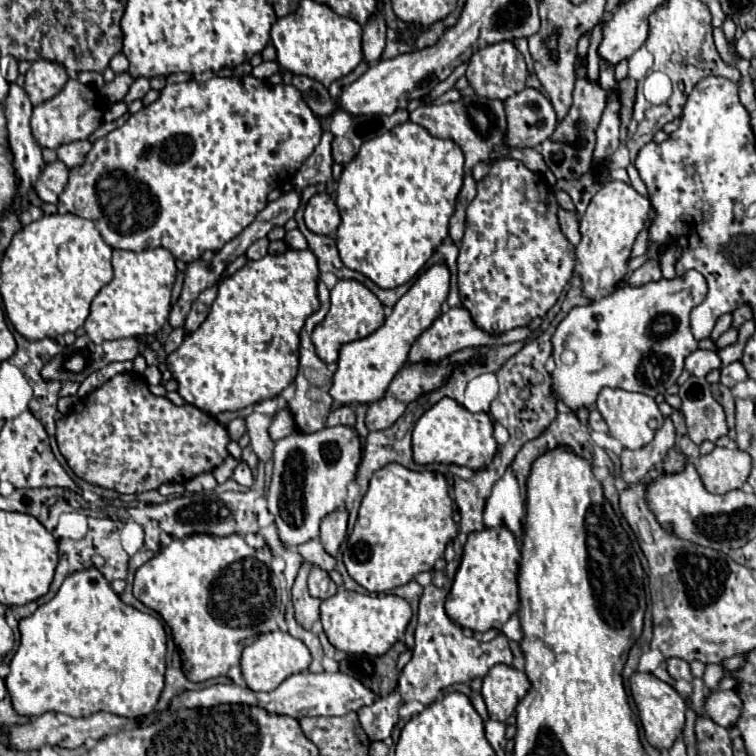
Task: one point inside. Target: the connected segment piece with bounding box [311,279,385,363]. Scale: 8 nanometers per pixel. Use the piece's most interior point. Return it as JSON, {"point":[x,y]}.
{"point":[355,312]}

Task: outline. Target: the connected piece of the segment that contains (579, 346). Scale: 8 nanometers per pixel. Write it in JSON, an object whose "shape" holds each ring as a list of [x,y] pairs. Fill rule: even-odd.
{"shape":[[[685,271],[681,277],[659,279],[655,283],[645,283],[643,287],[631,287],[625,281],[601,301],[571,309],[557,325],[551,339],[557,363],[553,371],[553,393],[563,397],[571,411],[591,407],[601,387],[637,391],[651,397],[663,395],[677,383],[685,357],[697,349],[697,341],[689,327],[689,313],[705,295],[707,281],[703,275],[699,271]],[[655,321],[675,325],[675,329],[655,335],[651,329]]]}

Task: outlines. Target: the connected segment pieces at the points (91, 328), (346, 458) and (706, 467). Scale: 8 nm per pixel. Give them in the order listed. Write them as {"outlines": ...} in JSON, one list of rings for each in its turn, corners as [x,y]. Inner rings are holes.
{"outlines":[[[[163,247],[141,253],[114,249],[111,264],[115,277],[91,303],[91,313],[85,321],[87,335],[99,345],[109,339],[157,333],[165,325],[171,309],[171,287],[177,273],[173,255]]],[[[325,427],[317,433],[293,431],[289,437],[279,439],[273,451],[273,479],[267,491],[269,513],[275,517],[277,533],[287,549],[297,549],[309,539],[319,539],[321,521],[337,511],[345,497],[347,487],[355,479],[361,459],[361,445],[353,427]]],[[[715,447],[709,455],[695,461],[703,485],[709,493],[729,493],[741,489],[751,471],[751,457],[741,449]]]]}

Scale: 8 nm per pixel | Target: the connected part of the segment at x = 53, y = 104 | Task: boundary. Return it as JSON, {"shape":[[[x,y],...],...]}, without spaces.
{"shape":[[[69,79],[59,95],[55,95],[53,99],[49,99],[49,101],[33,107],[31,127],[33,127],[35,141],[41,147],[57,149],[59,145],[87,139],[101,125],[101,121],[103,121],[101,103],[103,103],[101,97],[89,85],[83,85],[77,79]]]}

